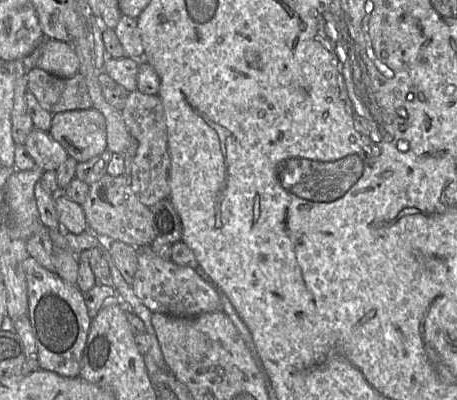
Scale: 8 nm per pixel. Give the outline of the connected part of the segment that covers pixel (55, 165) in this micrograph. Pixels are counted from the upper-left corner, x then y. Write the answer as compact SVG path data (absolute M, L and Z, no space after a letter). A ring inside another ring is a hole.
M34 128L28 135L25 146L36 166L44 171L57 170L68 158L64 147L49 132Z

